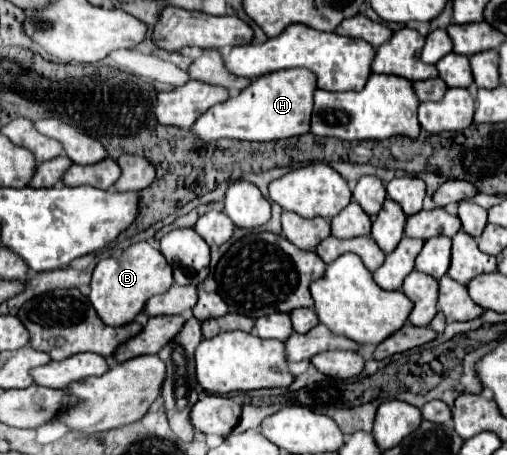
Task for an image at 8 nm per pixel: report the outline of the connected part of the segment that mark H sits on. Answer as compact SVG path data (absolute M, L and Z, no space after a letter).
M284 69L254 79L238 95L210 107L190 127L190 133L202 141L244 139L244 141L274 141L310 131L310 109L316 77L308 69Z

